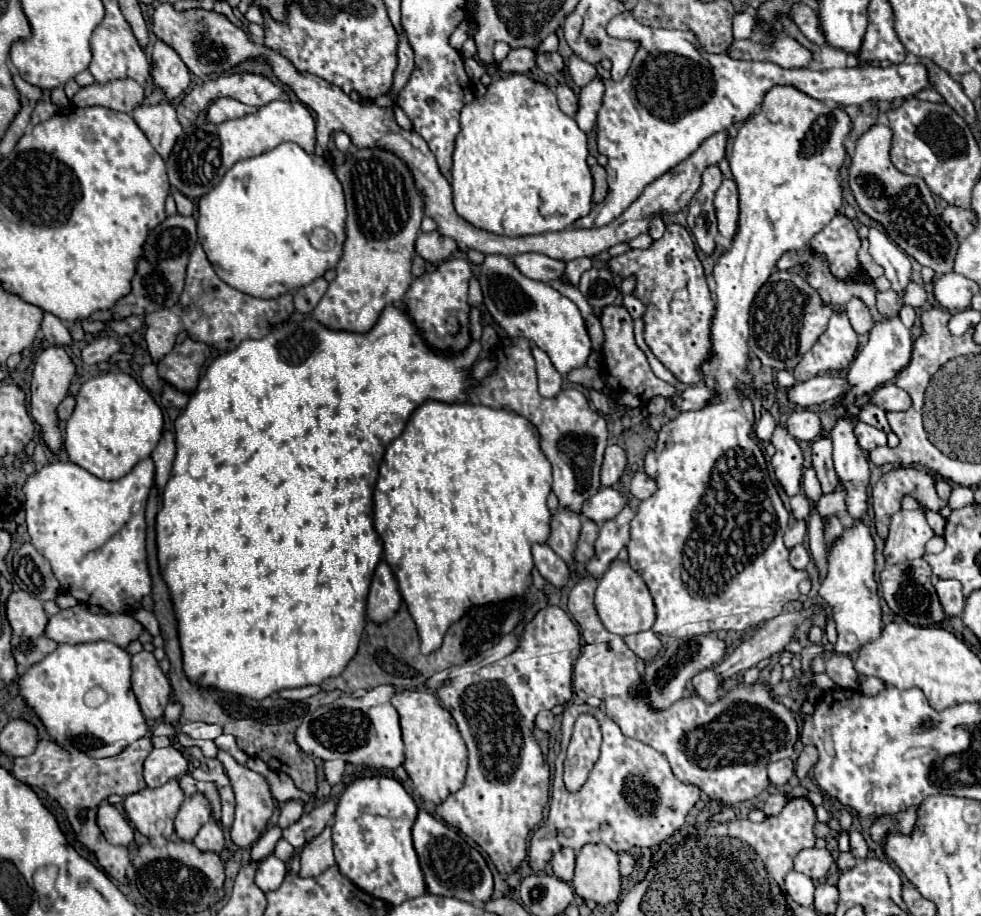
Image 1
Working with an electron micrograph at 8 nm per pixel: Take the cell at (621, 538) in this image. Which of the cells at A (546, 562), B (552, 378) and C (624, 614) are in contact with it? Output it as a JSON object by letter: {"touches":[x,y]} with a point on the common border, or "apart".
{"A":"apart","B":"apart","C":{"touches":[607,568]}}

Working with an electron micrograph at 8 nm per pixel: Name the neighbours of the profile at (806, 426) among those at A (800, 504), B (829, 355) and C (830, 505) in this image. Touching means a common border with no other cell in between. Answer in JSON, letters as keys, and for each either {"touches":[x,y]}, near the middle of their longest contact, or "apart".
{"A":"apart","B":"apart","C":"apart"}

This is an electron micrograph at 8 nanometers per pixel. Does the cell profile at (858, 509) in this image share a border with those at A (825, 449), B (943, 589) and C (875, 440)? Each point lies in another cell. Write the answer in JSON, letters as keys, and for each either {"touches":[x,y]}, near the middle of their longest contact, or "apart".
{"A":{"touches":[832,458]},"B":"apart","C":{"touches":[857,438]}}

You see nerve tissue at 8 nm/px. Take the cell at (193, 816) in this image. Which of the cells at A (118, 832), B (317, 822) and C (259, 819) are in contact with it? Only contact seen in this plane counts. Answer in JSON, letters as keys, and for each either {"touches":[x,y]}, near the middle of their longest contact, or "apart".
{"A":"apart","B":"apart","C":"apart"}

